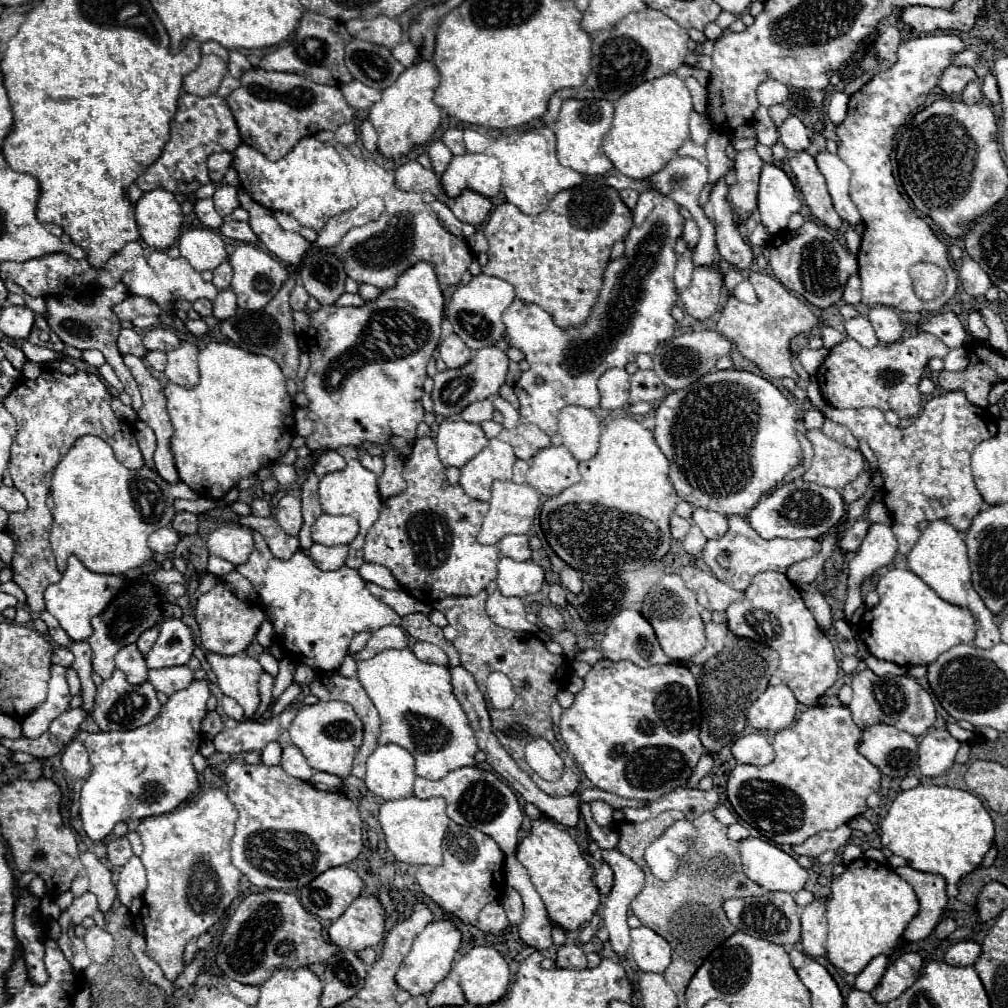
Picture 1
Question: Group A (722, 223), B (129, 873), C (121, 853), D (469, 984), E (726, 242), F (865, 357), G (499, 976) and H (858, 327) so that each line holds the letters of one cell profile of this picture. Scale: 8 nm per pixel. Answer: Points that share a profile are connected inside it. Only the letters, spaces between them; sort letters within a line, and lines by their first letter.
A E
B
C
D G
F
H

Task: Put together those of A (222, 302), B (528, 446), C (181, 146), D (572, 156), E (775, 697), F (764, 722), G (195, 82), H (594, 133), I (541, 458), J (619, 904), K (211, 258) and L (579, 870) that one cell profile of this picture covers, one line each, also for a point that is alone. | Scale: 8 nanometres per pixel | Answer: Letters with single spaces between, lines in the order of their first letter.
A
B
C
D H
E F
G
I
J
K
L

